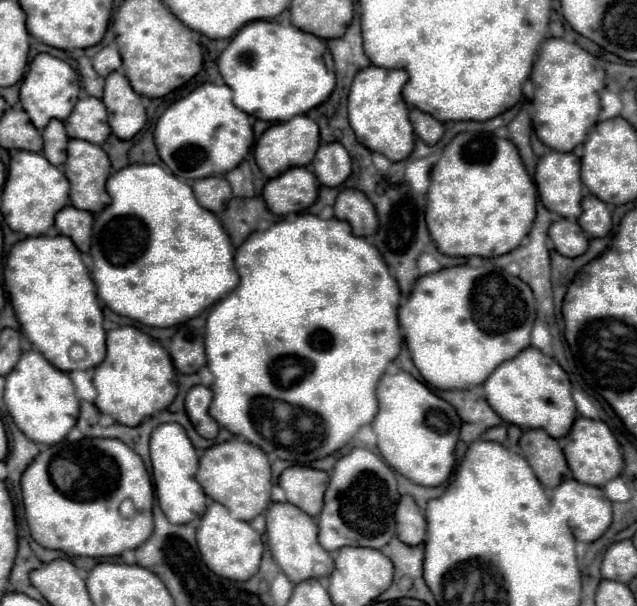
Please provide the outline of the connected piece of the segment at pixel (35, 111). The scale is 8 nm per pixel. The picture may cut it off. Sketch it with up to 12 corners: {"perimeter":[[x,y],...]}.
{"perimeter":[[38,54],[20,86],[30,122],[66,120],[78,100],[78,74]]}

